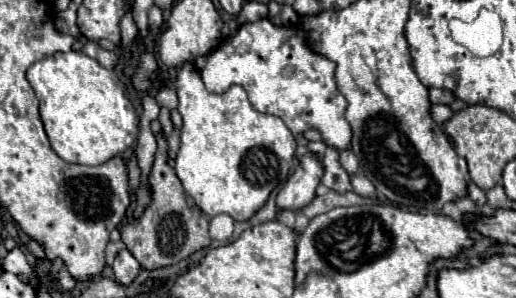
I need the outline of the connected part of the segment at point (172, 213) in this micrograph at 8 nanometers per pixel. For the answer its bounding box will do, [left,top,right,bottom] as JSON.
[120,132,210,270]

